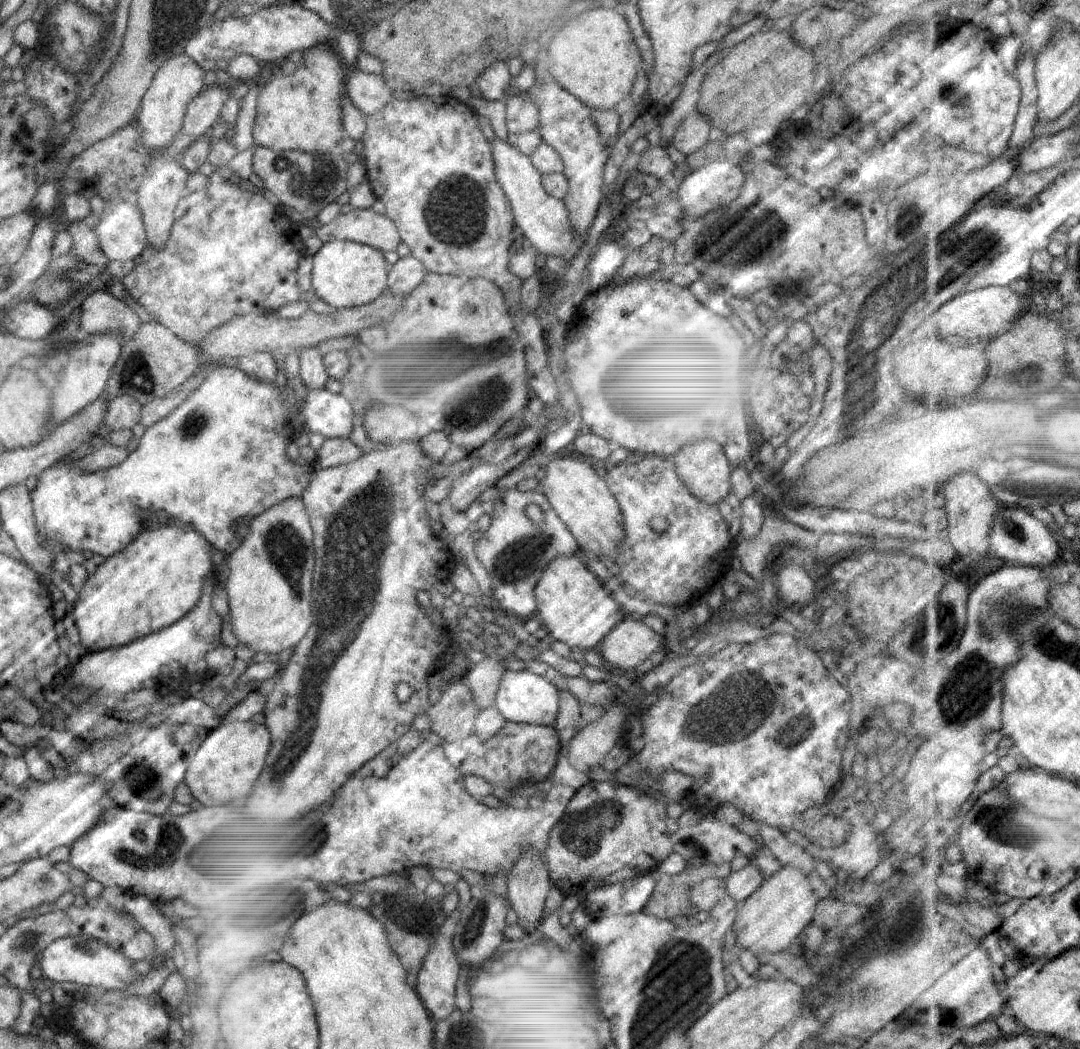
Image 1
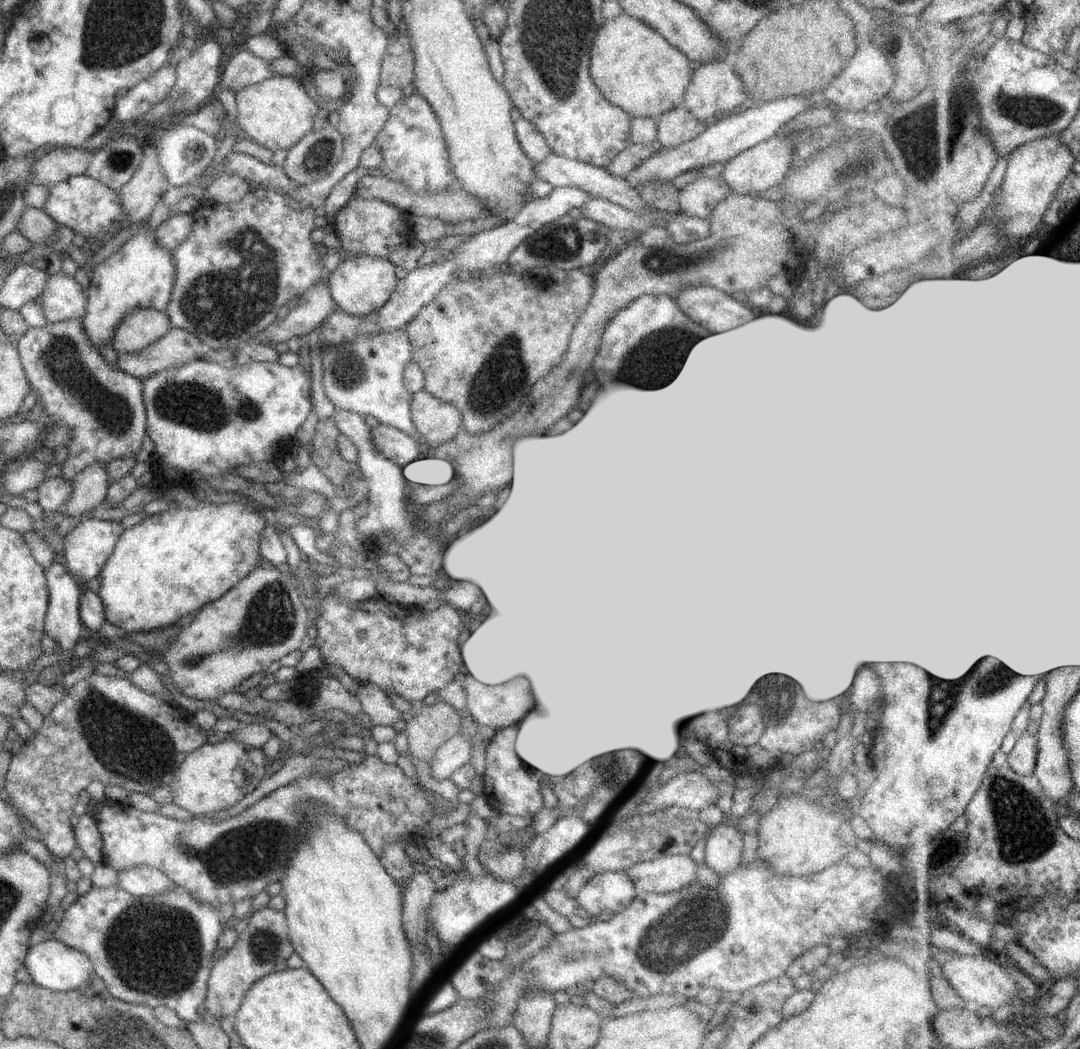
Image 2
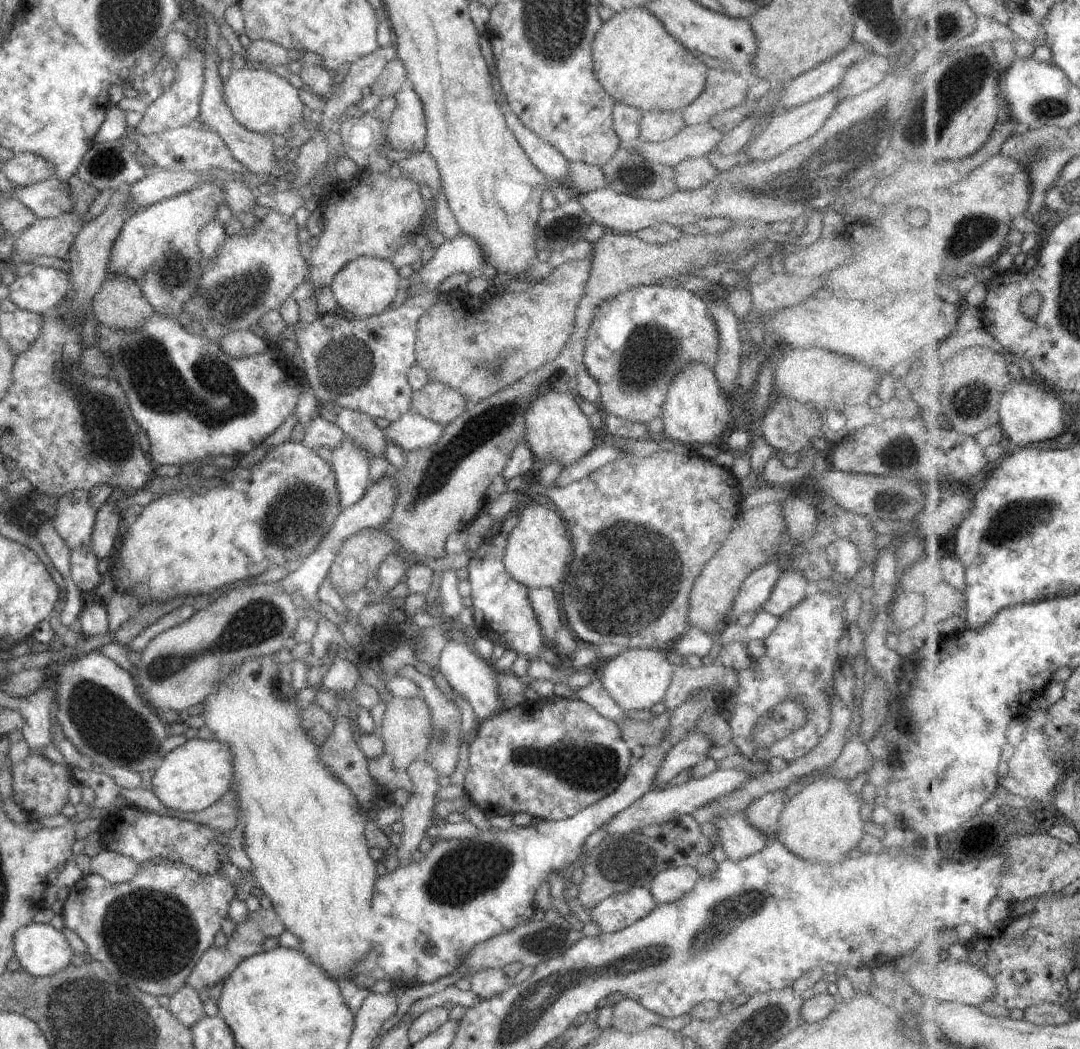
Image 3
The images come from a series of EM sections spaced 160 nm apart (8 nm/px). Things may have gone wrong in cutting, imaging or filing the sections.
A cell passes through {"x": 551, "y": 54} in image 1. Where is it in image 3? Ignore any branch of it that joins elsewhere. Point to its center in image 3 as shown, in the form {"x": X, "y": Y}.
{"x": 638, "y": 64}

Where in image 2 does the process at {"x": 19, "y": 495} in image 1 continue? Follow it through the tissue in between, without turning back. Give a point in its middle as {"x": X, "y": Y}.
{"x": 62, "y": 622}

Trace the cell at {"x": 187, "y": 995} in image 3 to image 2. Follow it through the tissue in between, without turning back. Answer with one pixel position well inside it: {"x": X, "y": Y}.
{"x": 211, "y": 1038}

